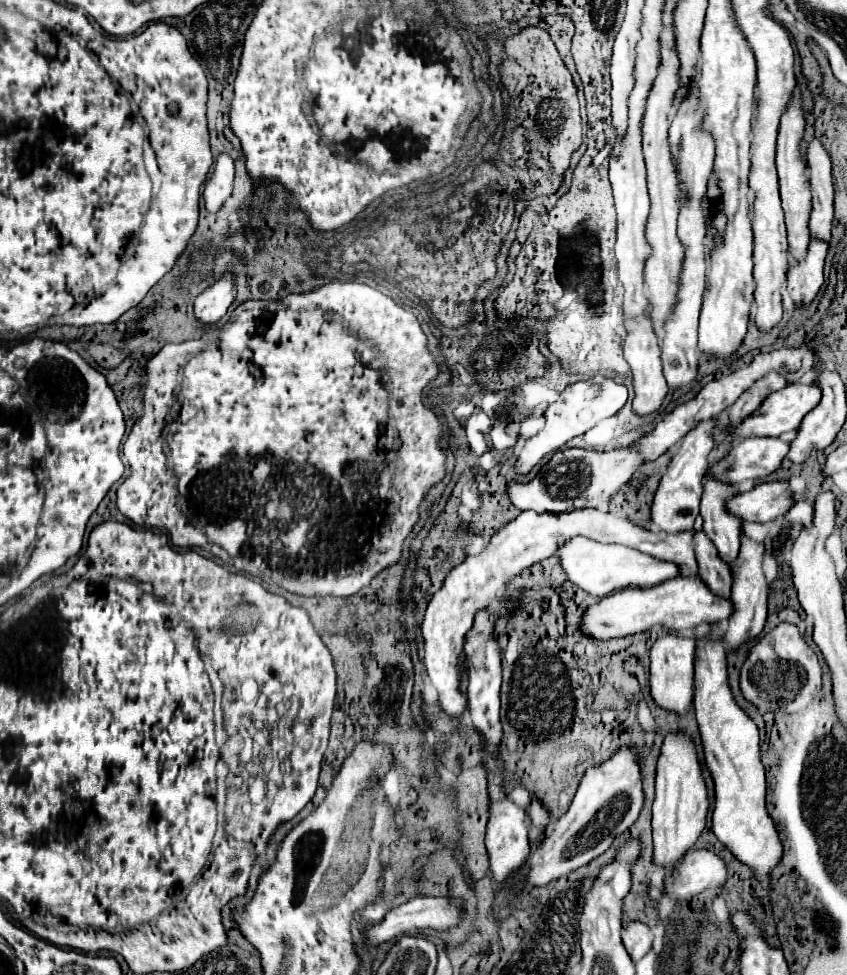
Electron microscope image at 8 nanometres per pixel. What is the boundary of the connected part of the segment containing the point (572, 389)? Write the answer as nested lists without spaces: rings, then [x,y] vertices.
[[[594,374],[590,378],[584,380],[578,380],[574,384],[568,384],[556,402],[552,402],[546,410],[544,410],[544,418],[546,418],[546,424],[544,428],[526,440],[518,460],[516,460],[516,470],[522,472],[522,474],[528,474],[534,464],[538,464],[544,456],[552,454],[556,448],[564,446],[568,440],[572,440],[574,436],[580,436],[584,432],[588,432],[588,428],[596,426],[600,420],[616,414],[624,404],[626,404],[626,386],[624,384],[618,384],[612,376],[604,376],[604,374]]]

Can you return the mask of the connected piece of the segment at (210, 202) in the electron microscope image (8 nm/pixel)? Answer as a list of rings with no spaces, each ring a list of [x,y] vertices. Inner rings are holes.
[[[220,154],[214,162],[212,176],[208,178],[206,190],[204,190],[208,212],[216,214],[222,202],[232,194],[232,180],[234,180],[234,162],[228,154]]]

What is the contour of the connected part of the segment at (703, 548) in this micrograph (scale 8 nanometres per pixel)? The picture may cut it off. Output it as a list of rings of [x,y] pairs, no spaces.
[[[694,532],[694,550],[698,560],[698,576],[704,580],[704,584],[710,586],[714,594],[730,598],[732,596],[730,568],[720,560],[714,544],[706,538],[704,532]]]

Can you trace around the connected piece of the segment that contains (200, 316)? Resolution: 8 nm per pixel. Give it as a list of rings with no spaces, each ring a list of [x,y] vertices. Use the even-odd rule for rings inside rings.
[[[226,272],[194,300],[194,316],[202,324],[218,322],[234,302],[234,274]]]

